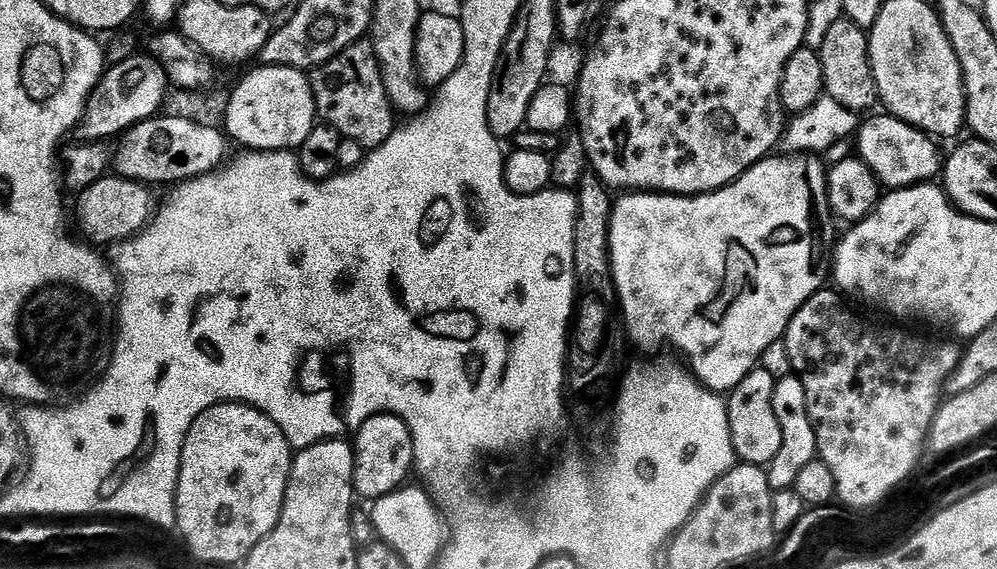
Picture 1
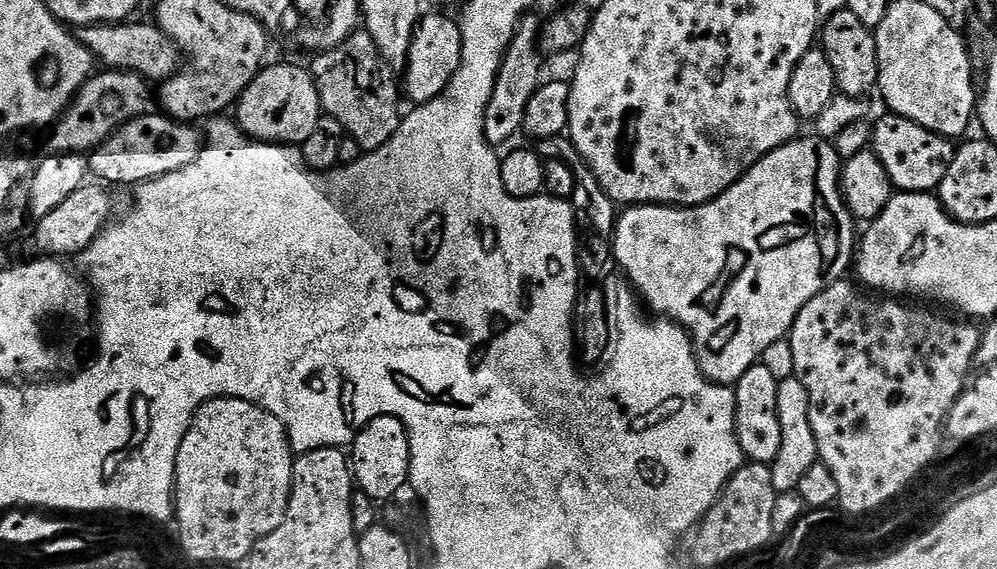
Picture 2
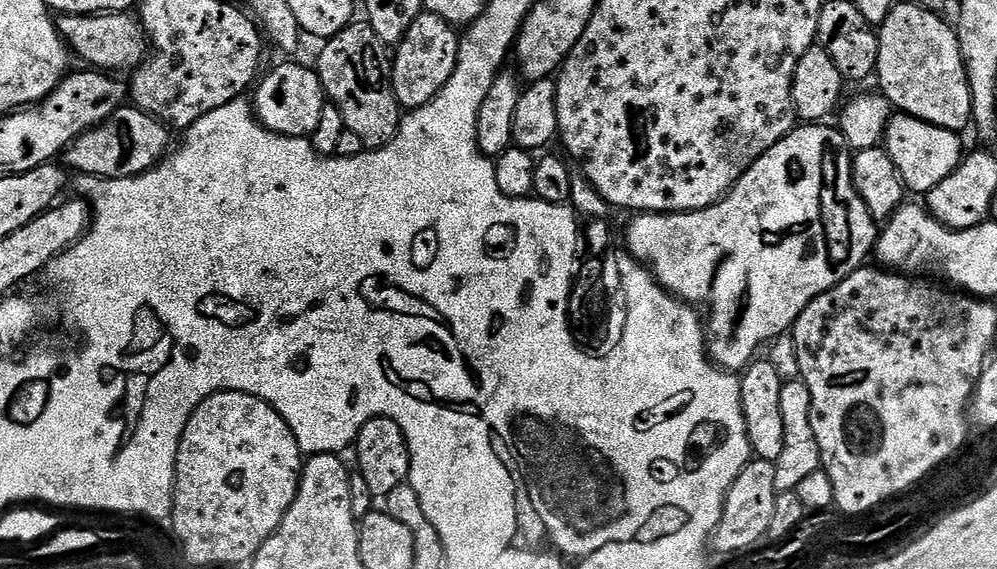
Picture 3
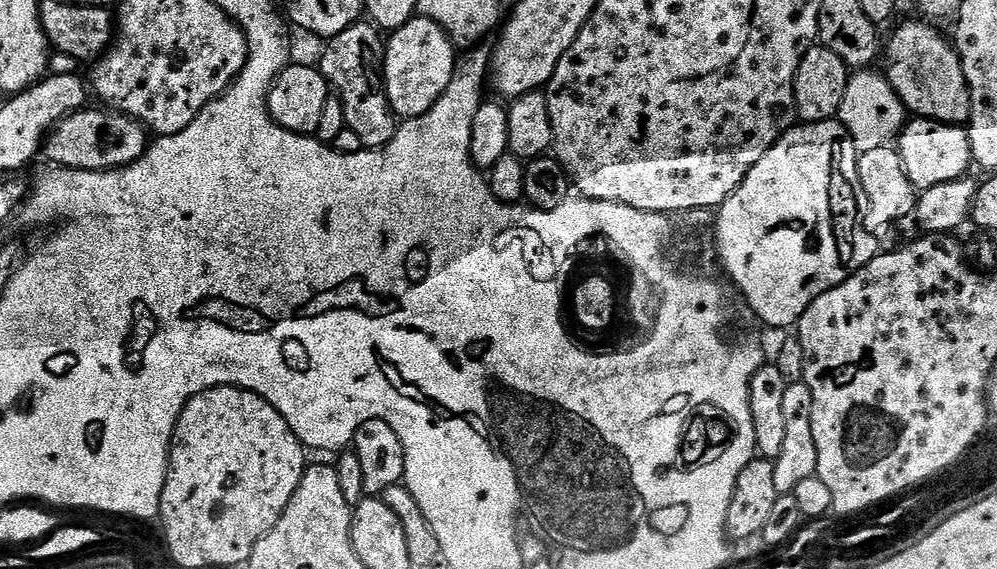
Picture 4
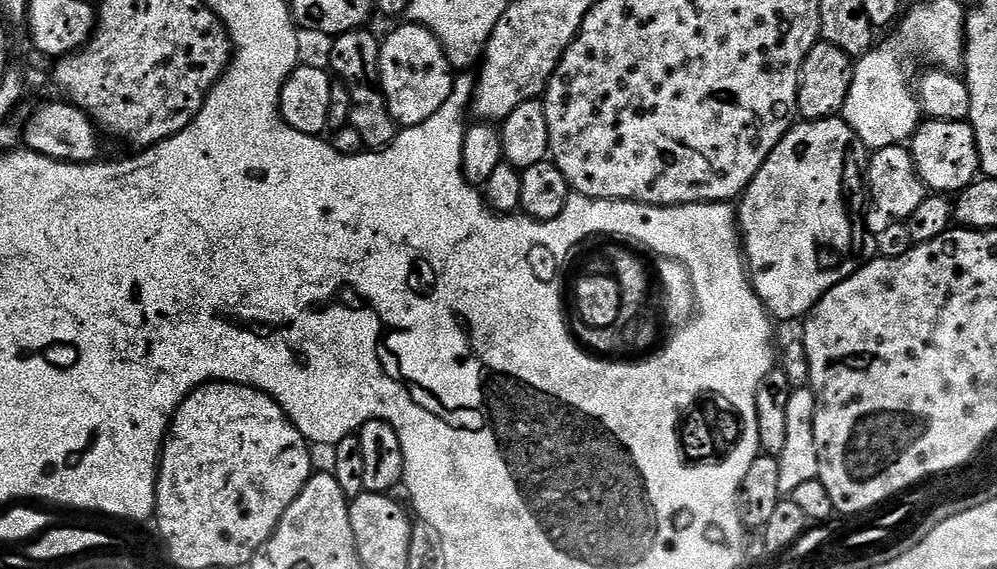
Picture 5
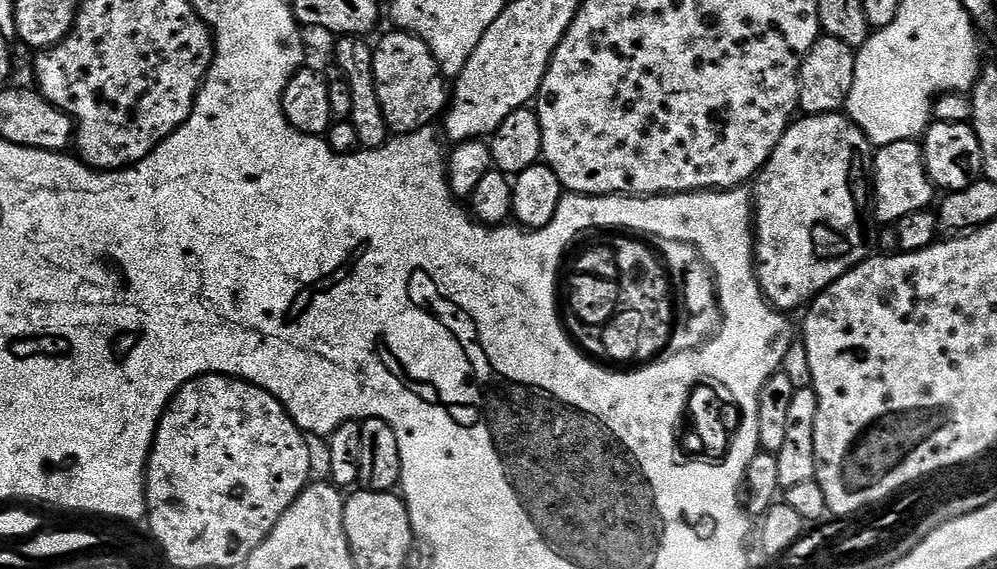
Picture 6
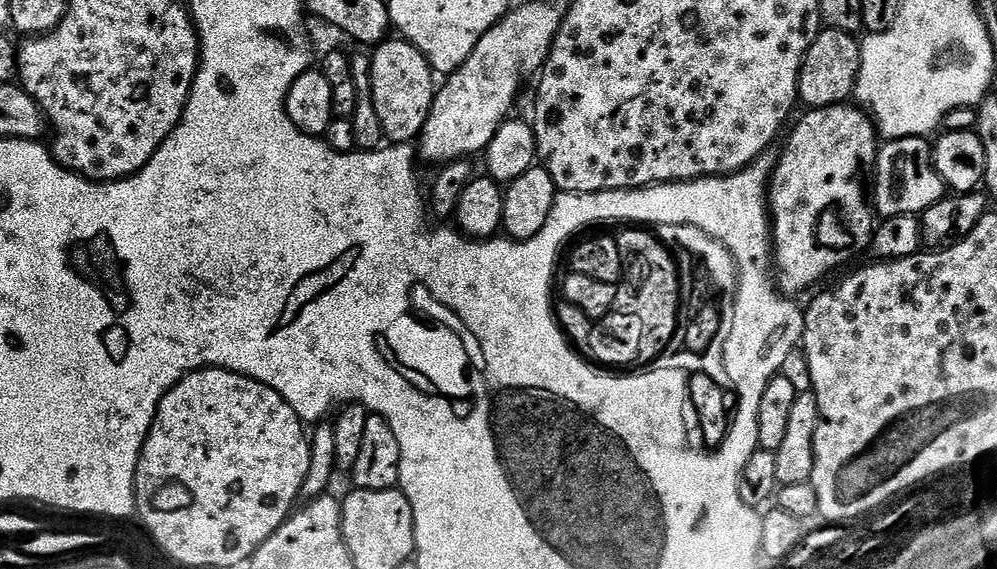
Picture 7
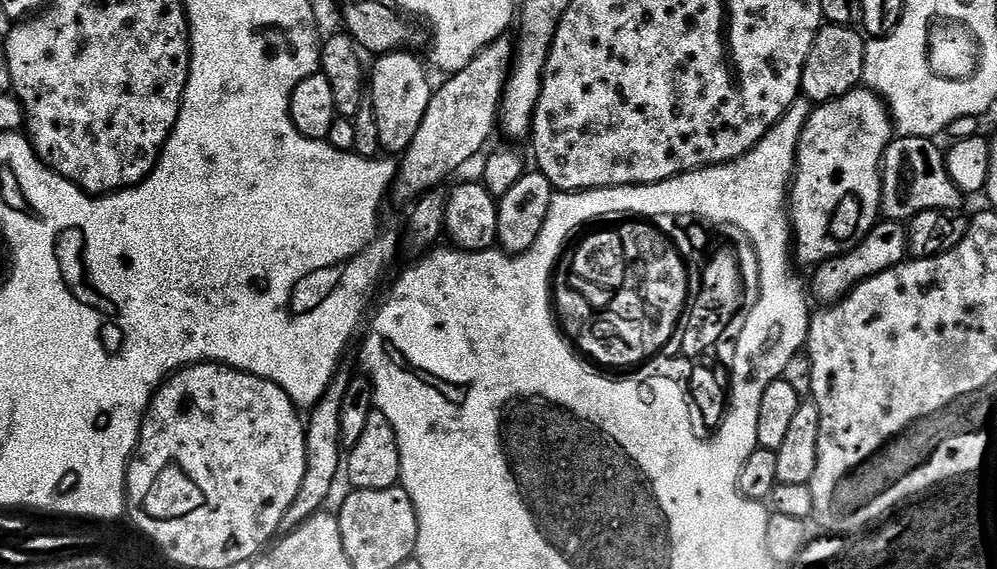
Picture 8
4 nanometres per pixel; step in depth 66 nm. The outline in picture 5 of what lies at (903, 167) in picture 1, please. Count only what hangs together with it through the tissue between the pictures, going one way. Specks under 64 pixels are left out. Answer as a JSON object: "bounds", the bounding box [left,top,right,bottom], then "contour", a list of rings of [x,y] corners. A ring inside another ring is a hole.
{"bounds":[910,119,981,194],"contour":[[[925,119],[910,141],[912,161],[925,189],[936,194],[959,194],[981,175],[978,142],[972,125],[963,120]]]}

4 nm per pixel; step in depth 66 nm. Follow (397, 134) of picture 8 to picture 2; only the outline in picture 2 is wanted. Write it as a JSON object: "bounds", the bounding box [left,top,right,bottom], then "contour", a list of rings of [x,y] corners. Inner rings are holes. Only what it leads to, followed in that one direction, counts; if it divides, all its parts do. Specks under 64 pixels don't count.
{"bounds":[402,12,462,105],"contour":[[[440,12],[421,15],[420,23],[410,46],[408,65],[402,73],[402,92],[405,97],[412,99],[413,105],[425,104],[442,94],[454,78],[462,58],[462,34],[459,23],[455,19],[443,16]]]}

